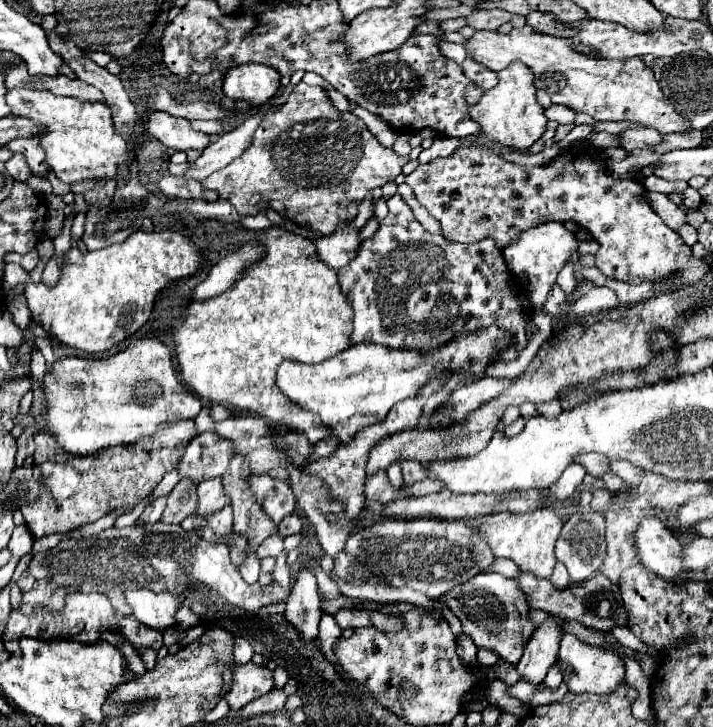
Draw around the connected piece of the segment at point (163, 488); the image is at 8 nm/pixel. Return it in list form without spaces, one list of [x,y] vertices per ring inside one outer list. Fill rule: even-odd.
[[[174,470],[168,472],[168,474],[162,478],[162,482],[160,482],[152,492],[150,492],[150,498],[156,500],[156,498],[160,498],[160,496],[166,496],[166,494],[168,494],[168,492],[178,484],[178,482],[180,482],[180,476],[178,476]]]

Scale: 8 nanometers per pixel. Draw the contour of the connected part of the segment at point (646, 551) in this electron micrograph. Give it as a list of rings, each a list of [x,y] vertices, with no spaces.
[[[644,518],[634,530],[632,540],[640,564],[660,578],[674,582],[684,572],[680,564],[680,540],[658,518]]]

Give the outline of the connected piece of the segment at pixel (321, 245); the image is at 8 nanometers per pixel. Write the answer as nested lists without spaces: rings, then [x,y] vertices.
[[[342,224],[334,234],[316,238],[314,244],[316,244],[316,260],[330,266],[332,270],[340,270],[356,256],[360,240],[358,230],[354,226]]]

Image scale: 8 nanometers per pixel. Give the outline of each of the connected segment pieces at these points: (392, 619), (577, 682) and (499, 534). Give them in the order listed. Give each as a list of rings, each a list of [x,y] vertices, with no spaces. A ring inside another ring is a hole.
[[[380,610],[372,612],[372,624],[380,630],[386,630],[386,632],[394,632],[400,628],[398,614],[382,614]]]
[[[564,634],[562,636],[556,666],[560,668],[560,672],[564,676],[564,682],[568,684],[568,690],[574,692],[574,694],[584,694],[584,692],[608,694],[624,678],[624,664],[622,664],[622,656],[618,652],[592,648],[592,646],[580,642],[574,634]]]
[[[540,508],[532,514],[488,514],[482,518],[480,534],[486,538],[494,556],[510,558],[522,572],[532,572],[536,578],[550,578],[556,564],[554,544],[562,530],[562,518],[552,508]]]

